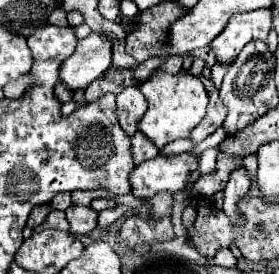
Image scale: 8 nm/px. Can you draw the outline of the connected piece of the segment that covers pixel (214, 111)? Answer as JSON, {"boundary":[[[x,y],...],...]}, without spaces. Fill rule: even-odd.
{"boundary":[[[218,90],[214,94],[210,94],[210,104],[208,104],[208,112],[204,116],[204,120],[192,130],[190,134],[190,140],[196,144],[196,142],[202,142],[206,136],[210,136],[216,128],[222,126],[226,118],[226,108],[224,104],[218,100]]]}

